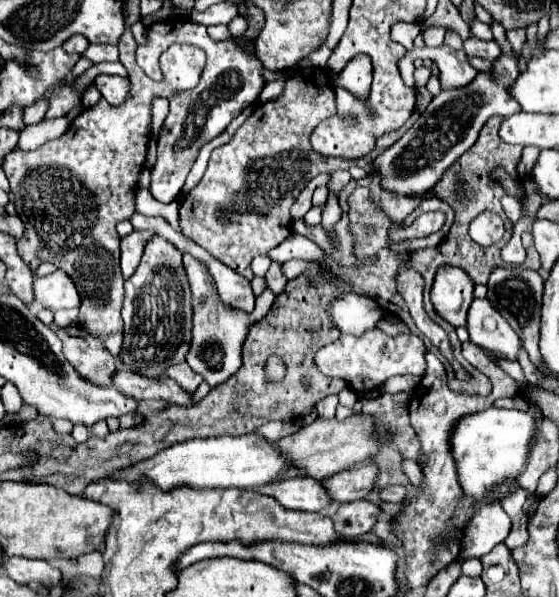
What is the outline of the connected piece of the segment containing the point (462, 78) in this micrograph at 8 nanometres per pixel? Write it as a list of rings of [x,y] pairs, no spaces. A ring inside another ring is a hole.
[[[424,46],[422,50],[414,48],[414,54],[420,58],[432,58],[438,68],[440,68],[440,84],[444,90],[452,90],[452,88],[462,88],[468,86],[468,82],[472,82],[478,74],[478,70],[474,70],[468,60],[464,50],[456,52],[448,46],[440,46],[440,48],[428,48]]]

